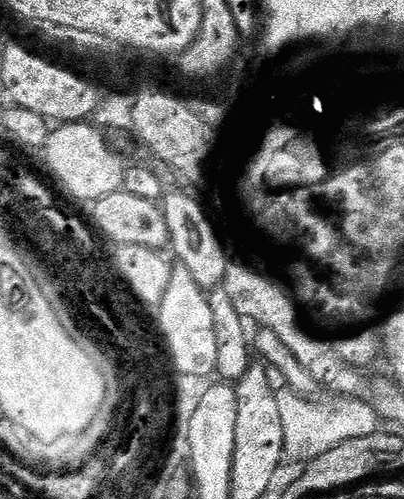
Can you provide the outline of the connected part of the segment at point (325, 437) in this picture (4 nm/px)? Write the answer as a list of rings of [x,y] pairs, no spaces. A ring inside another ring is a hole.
[[[278,395],[280,425],[284,429],[285,454],[294,459],[309,461],[344,445],[349,439],[359,439],[375,434],[380,420],[372,408],[362,401],[339,398],[335,407],[326,403],[305,403],[298,395]]]

